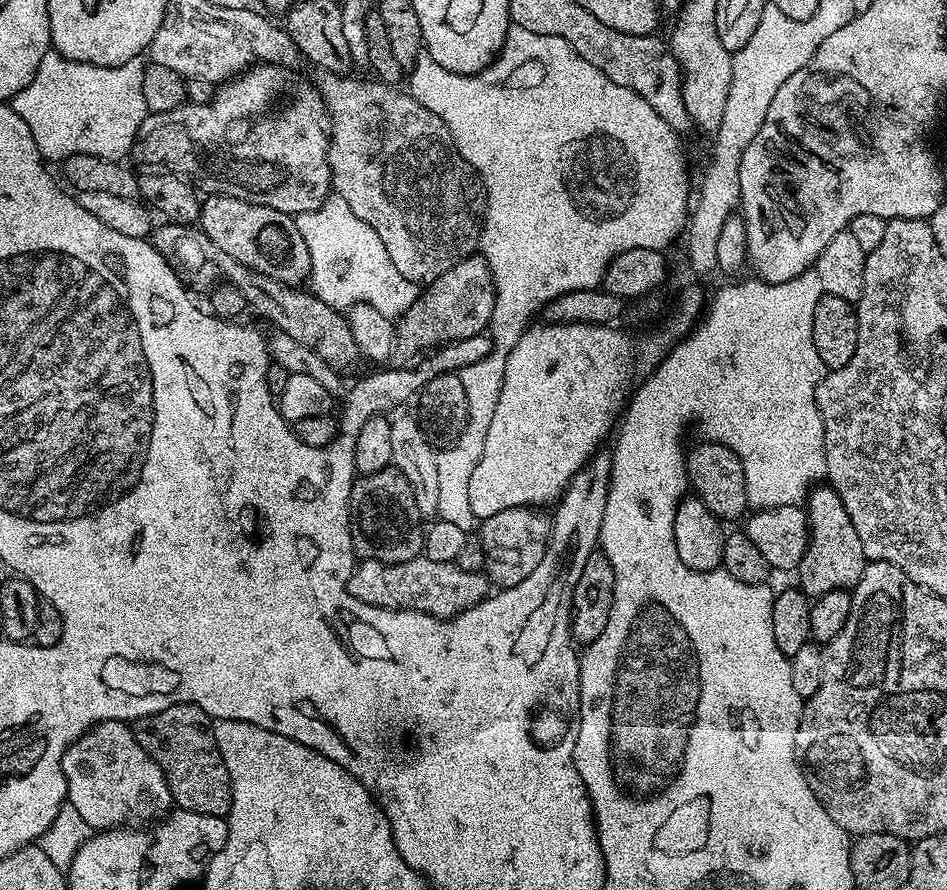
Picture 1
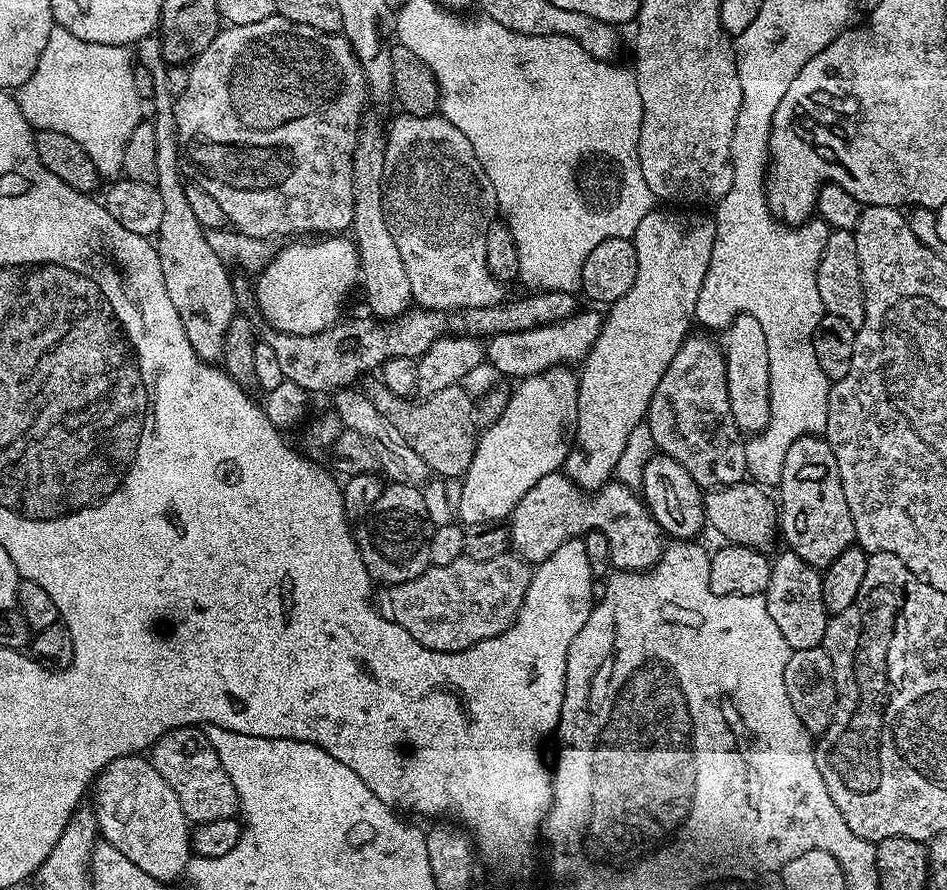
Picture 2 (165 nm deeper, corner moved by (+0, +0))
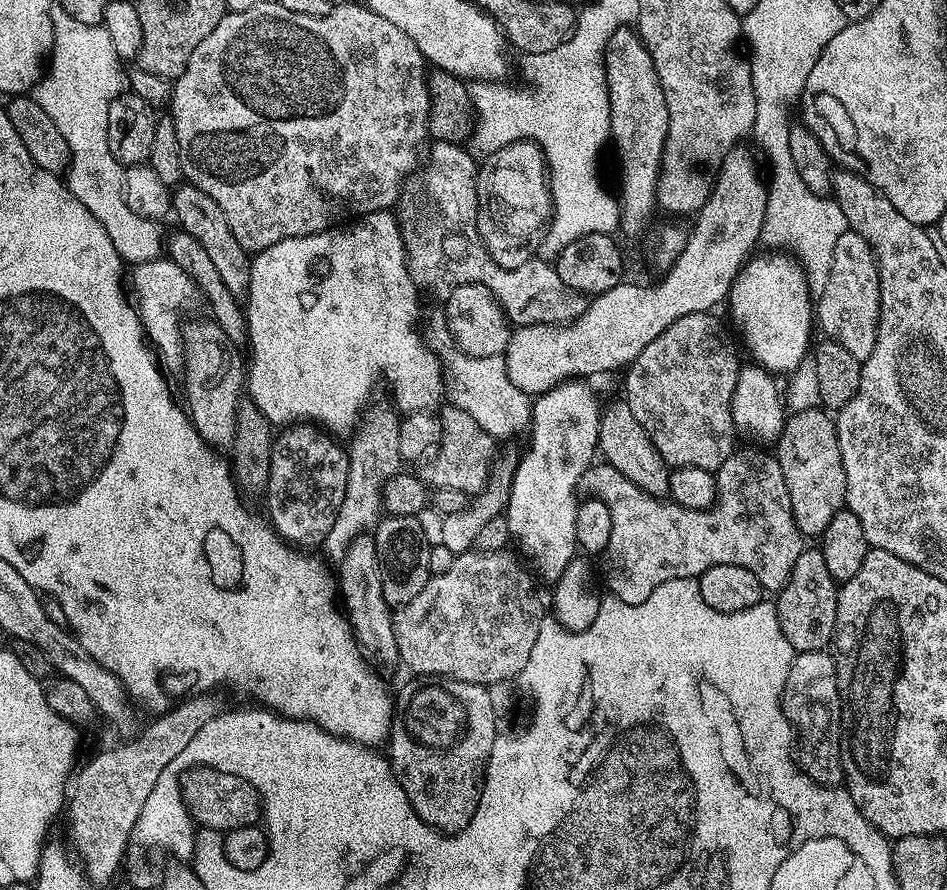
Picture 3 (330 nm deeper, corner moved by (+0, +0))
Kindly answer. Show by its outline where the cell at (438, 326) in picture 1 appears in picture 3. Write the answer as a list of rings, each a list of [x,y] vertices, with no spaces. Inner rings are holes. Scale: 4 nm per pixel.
[[[515,140],[499,148],[483,163],[476,173],[476,196],[480,207],[476,212],[478,234],[498,266],[517,268],[533,259],[534,245],[552,218],[552,193],[544,151],[533,140]]]

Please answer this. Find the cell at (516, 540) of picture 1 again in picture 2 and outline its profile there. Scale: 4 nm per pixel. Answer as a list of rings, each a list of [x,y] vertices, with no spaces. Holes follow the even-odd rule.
[[[563,471],[538,478],[538,482],[522,494],[518,506],[514,506],[507,526],[511,551],[533,566],[550,558],[562,542],[583,537],[586,532],[606,534],[612,564],[625,572],[647,572],[660,561],[666,547],[665,533],[660,531],[647,504],[628,485],[609,482],[588,495]]]

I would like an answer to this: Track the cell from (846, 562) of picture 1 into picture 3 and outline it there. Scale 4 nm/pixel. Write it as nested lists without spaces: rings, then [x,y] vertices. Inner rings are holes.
[[[819,407],[792,412],[785,419],[780,439],[774,444],[774,455],[782,466],[782,478],[786,478],[786,490],[790,494],[798,530],[805,538],[823,537],[826,526],[830,526],[830,518],[846,504],[846,470],[842,466],[835,419]]]

